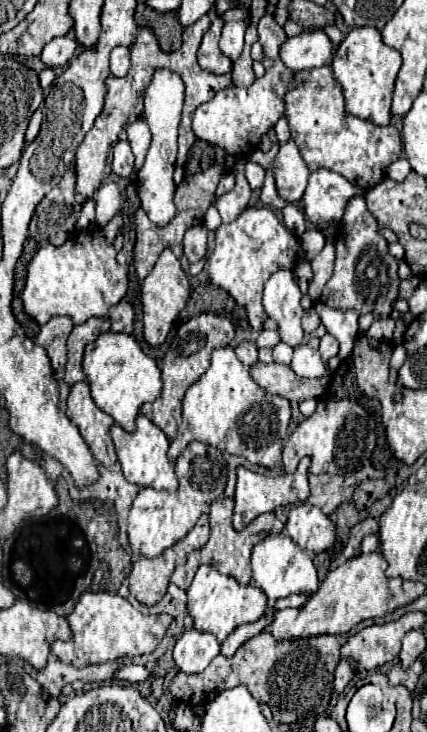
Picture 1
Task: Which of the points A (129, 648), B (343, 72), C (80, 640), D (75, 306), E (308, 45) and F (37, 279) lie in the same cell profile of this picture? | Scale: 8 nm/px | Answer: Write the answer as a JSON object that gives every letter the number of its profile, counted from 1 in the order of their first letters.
{"A":1,"B":2,"C":1,"D":3,"E":4,"F":3}

